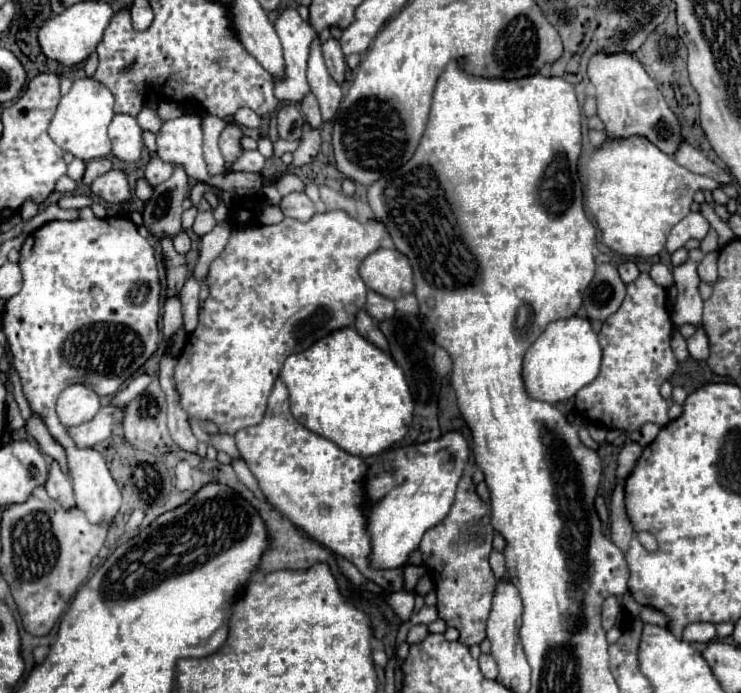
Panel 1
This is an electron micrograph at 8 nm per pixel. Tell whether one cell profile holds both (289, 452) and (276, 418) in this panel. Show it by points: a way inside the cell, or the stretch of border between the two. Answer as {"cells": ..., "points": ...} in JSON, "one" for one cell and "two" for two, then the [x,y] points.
{"cells":"one","points":[[284,449]]}

